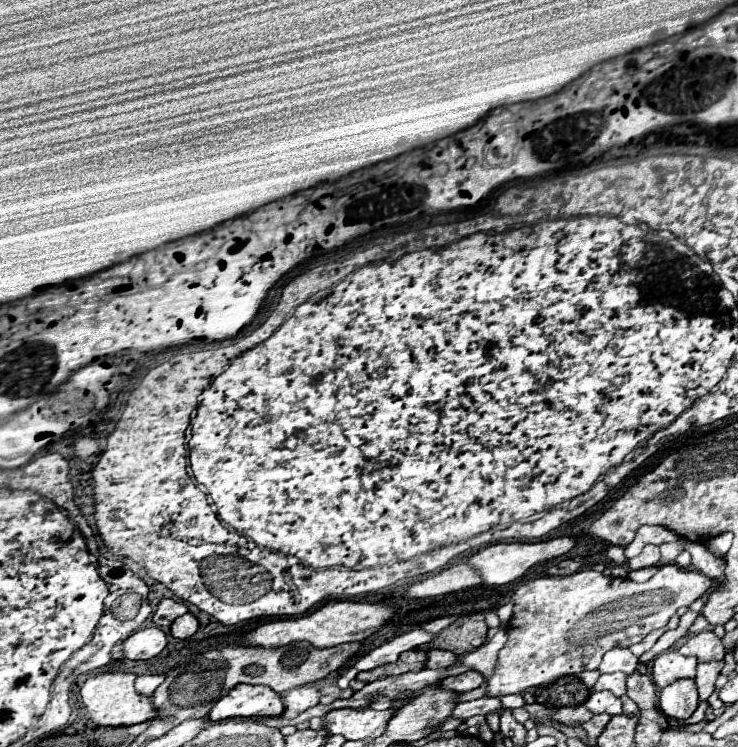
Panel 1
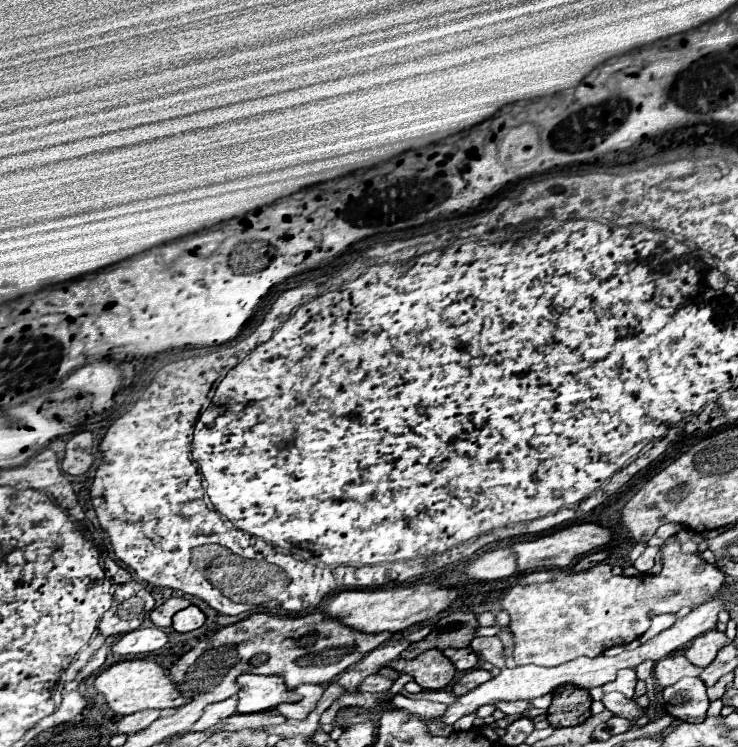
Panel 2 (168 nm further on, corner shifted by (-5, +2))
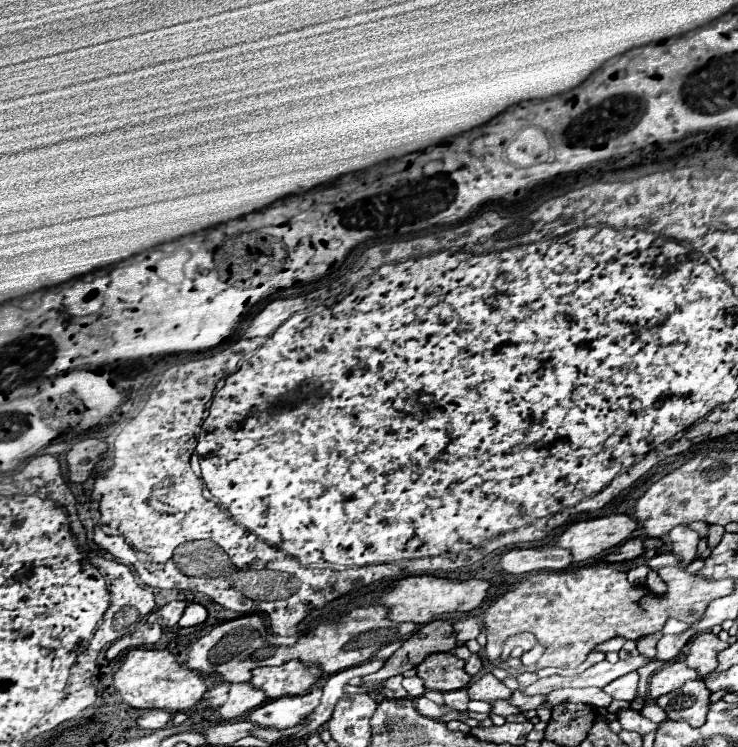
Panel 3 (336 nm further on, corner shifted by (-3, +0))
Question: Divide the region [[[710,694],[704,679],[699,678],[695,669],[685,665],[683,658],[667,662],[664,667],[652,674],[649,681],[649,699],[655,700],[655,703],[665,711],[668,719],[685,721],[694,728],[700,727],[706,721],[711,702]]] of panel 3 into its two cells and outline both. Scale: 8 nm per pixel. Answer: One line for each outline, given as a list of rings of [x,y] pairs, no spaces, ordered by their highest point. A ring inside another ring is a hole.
[[[683,658],[671,660],[652,674],[649,681],[649,699],[655,700],[661,695],[671,693],[682,687],[687,680],[696,680],[696,678],[699,678],[697,671],[685,665]]]
[[[703,678],[687,680],[682,687],[655,699],[671,721],[685,721],[691,727],[700,727],[707,718],[710,694]]]

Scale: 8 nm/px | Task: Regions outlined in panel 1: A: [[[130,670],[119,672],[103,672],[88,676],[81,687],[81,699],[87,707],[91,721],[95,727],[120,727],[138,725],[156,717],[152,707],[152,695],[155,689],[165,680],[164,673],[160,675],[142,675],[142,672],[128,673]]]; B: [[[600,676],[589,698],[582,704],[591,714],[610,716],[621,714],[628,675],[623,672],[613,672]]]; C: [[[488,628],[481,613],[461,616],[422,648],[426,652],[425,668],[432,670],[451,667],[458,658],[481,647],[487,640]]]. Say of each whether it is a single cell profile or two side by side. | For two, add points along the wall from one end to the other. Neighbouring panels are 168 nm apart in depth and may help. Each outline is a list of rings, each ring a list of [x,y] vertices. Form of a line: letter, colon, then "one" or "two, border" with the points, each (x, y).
A: two, border (138, 673), (133, 681), (134, 688), (140, 694), (151, 698)
B: two, border (593, 690), (605, 689), (622, 699)
C: two, border (426, 652), (430, 648), (451, 650), (458, 657)

